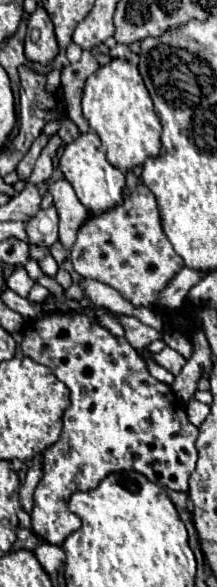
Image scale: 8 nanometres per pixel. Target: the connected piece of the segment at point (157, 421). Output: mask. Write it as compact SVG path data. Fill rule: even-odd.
M52 312L24 328L22 354L48 366L54 376L66 384L72 402L72 406L64 412L64 436L60 436L58 442L44 452L46 472L36 488L36 502L30 514L34 518L32 530L42 542L62 546L64 540L80 528L78 516L68 510L70 496L80 490L96 488L112 472L134 470L158 486L188 492L188 476L198 458L198 450L194 446L198 428L188 420L184 404L174 396L172 388L154 380L146 372L144 358L128 344L126 338L114 340L106 328L98 328L98 324L90 322L88 316L82 316L80 312Z

